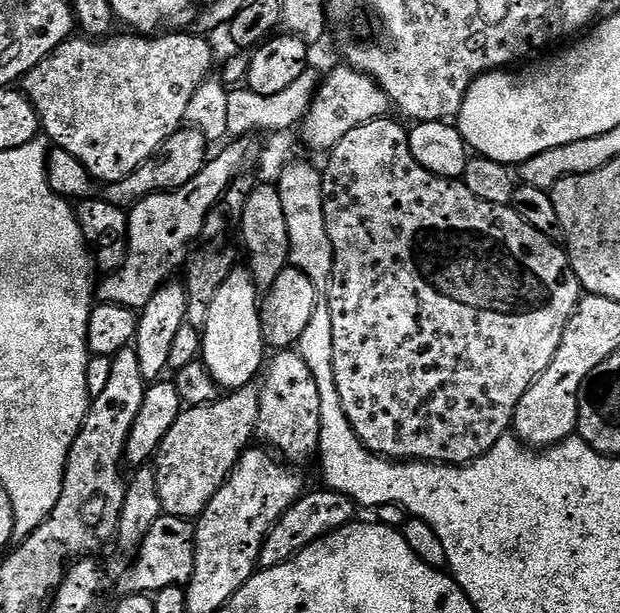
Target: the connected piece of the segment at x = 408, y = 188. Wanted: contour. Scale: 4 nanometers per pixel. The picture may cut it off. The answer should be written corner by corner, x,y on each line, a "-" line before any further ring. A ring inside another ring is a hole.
380,118
350,130
330,150
327,169
324,167
321,172
325,226
333,246
331,282
325,289
325,302
333,318
333,378
337,378
337,394
341,394
345,418
349,418
357,438
368,450
396,462
462,466
481,458
502,436
508,435
521,398
553,362
553,354
561,346
561,334
565,334
565,326
569,326
569,318
581,299
579,279
573,274
566,251
541,230
529,226
514,208
484,202
470,192
462,179
447,180
422,168
409,150
408,129
402,128
398,119
391,119

